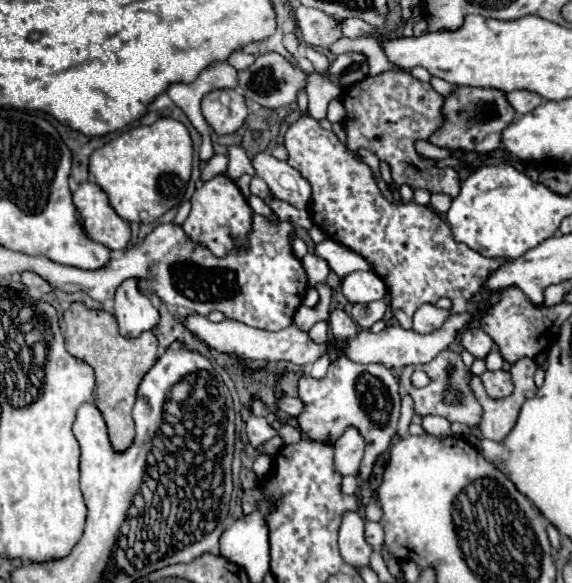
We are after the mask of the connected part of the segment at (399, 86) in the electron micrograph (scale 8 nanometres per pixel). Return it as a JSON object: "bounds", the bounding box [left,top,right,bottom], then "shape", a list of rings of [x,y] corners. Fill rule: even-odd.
{"bounds":[342,71,460,197],"shape":[[[388,71],[376,77],[366,77],[354,83],[342,95],[346,107],[344,129],[348,135],[348,149],[356,153],[360,147],[378,155],[378,159],[388,161],[392,167],[394,189],[400,185],[410,185],[412,189],[428,189],[430,193],[446,193],[456,197],[460,193],[458,173],[448,169],[438,169],[432,159],[422,159],[414,151],[414,141],[428,139],[442,125],[442,95],[432,89],[430,83],[418,81],[404,71]]]}

